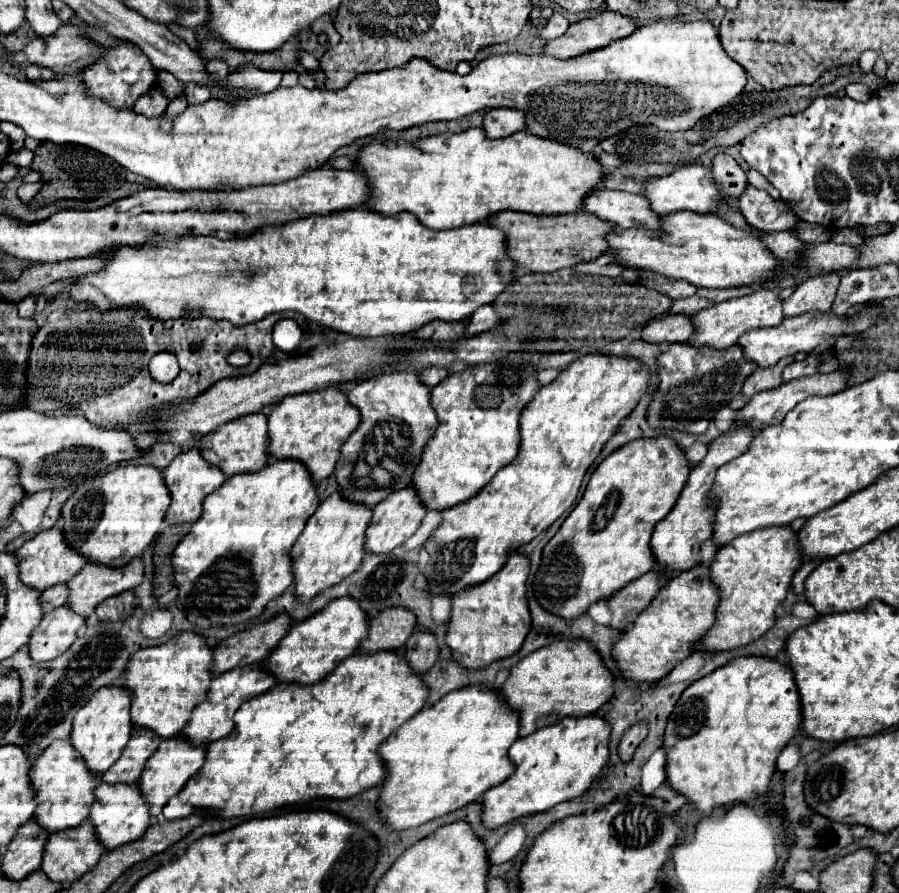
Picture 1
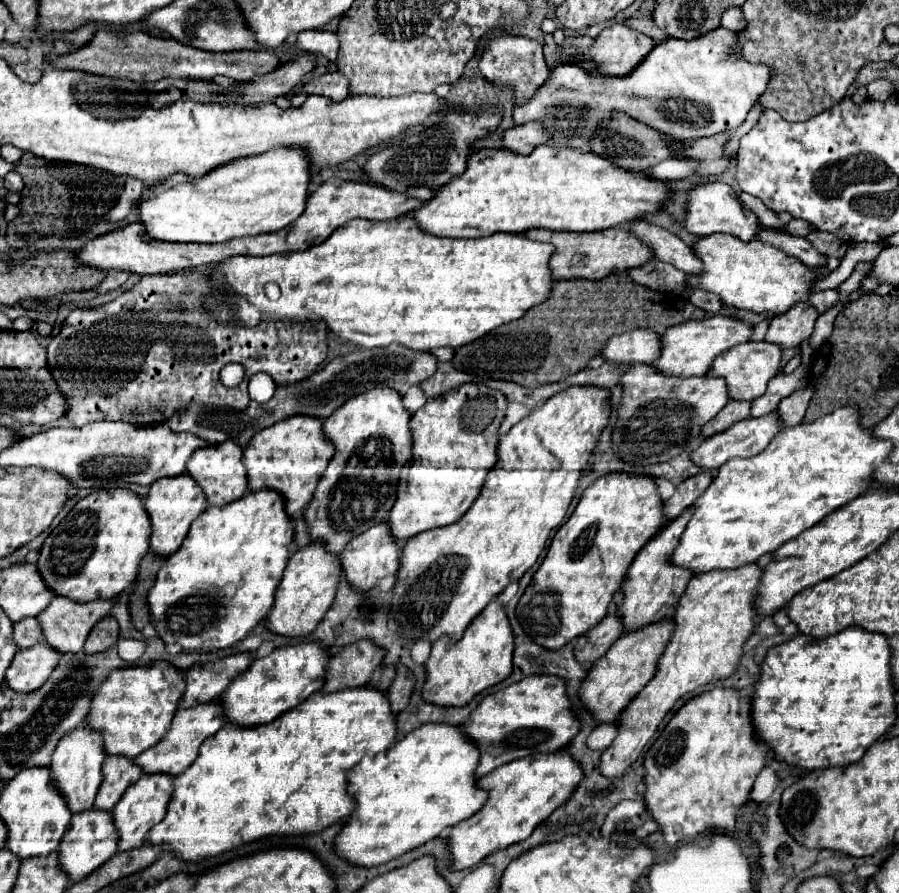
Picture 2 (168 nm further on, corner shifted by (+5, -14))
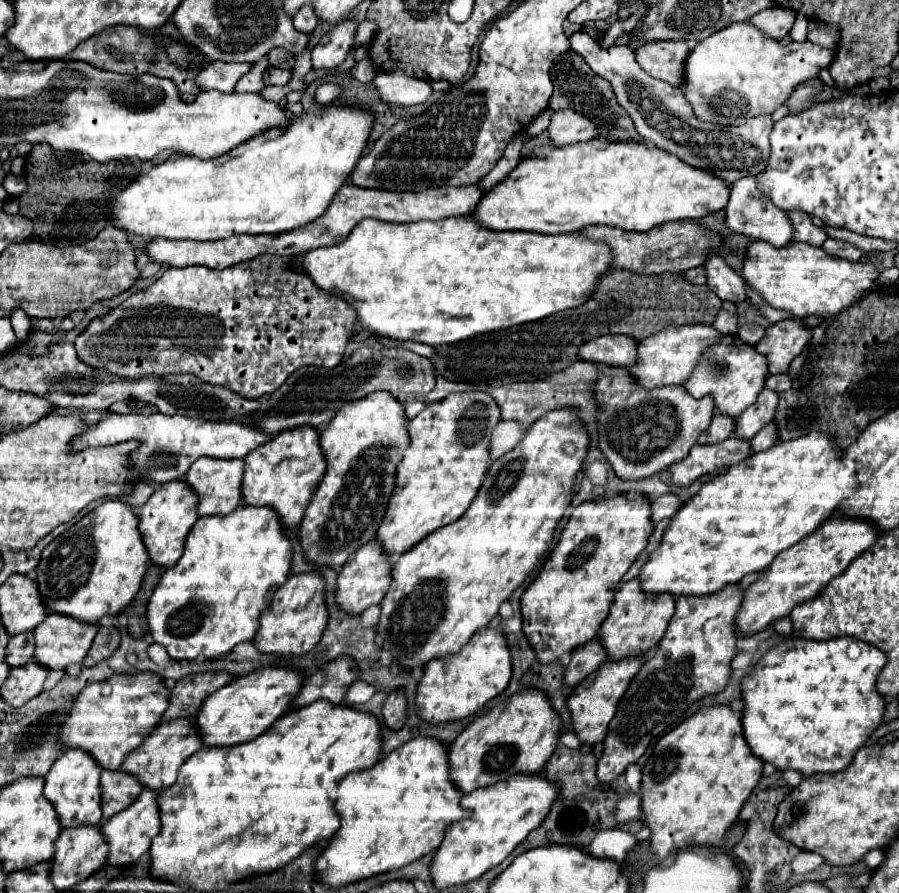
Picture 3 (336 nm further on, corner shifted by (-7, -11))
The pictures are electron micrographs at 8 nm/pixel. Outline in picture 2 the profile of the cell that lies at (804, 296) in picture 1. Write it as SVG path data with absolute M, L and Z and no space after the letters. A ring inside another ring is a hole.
M810 301L796 303L790 311L772 317L764 339L782 347L796 347L812 335L816 319L818 311L810 305Z

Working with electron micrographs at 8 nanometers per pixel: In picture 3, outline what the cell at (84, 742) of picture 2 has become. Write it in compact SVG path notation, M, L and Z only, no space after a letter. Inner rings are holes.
M66 750L50 768L44 780L44 796L52 802L58 812L58 822L62 828L78 826L98 826L102 824L100 810L100 766L86 752Z

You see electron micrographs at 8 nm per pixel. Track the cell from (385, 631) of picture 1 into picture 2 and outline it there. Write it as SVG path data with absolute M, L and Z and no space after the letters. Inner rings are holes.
M360 639L352 645L346 645L330 659L326 685L322 691L340 691L368 683L374 669L382 665L384 657L384 647L376 647L376 643L370 639Z

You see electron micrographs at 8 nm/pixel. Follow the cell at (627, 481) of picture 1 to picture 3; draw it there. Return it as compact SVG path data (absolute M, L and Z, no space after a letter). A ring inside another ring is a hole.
M616 494L612 498L584 502L572 510L558 538L558 544L542 564L534 582L524 590L520 598L522 630L526 632L526 638L530 636L530 646L536 652L540 664L550 664L560 658L566 658L568 652L576 650L576 646L586 644L588 640L594 640L598 636L600 624L608 616L618 582L628 572L628 568L636 562L638 554L646 548L652 530L654 526L650 520L650 502L644 496L640 496L638 500L628 500Z

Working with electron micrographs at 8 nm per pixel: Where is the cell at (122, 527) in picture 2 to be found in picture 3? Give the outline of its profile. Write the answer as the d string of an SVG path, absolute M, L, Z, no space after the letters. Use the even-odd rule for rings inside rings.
M106 500L44 548L42 560L36 568L36 584L40 598L44 600L44 608L48 608L48 614L56 612L72 616L74 620L82 620L84 624L98 624L102 616L116 616L132 602L132 598L140 590L146 562L148 552L144 550L144 542L138 530L138 518L134 516L132 506L122 500Z

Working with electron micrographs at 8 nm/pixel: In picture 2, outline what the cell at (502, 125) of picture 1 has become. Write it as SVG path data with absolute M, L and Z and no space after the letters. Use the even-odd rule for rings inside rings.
M524 123L524 125L516 125L512 129L506 129L502 135L502 145L512 151L512 153L520 153L520 155L528 155L528 151L532 153L534 147L548 143L548 133L544 131L544 127L540 123Z

